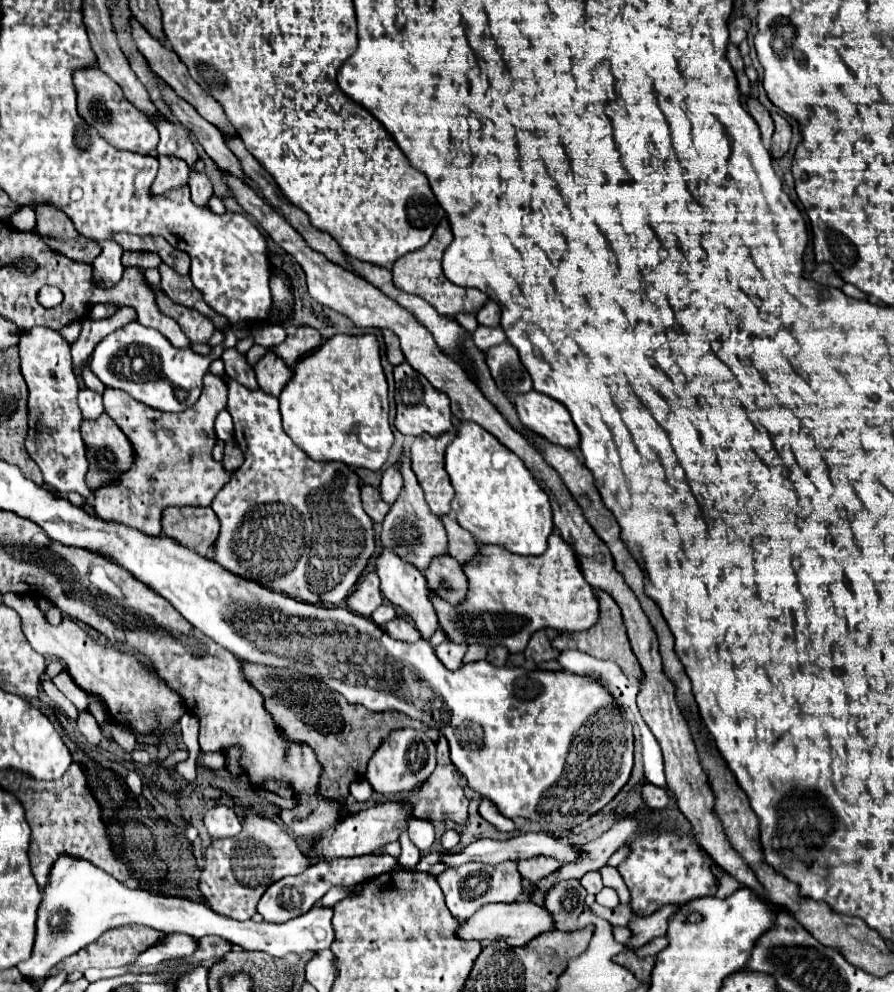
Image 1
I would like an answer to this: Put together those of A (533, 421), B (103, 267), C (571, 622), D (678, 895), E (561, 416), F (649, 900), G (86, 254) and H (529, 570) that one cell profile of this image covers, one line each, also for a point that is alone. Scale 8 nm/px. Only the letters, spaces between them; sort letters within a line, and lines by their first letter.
A E
B
C H
D F
G

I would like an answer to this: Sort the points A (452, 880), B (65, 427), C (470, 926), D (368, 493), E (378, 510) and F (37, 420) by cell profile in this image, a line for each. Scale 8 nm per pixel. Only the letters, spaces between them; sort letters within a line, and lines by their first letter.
A
B F
C
D E

